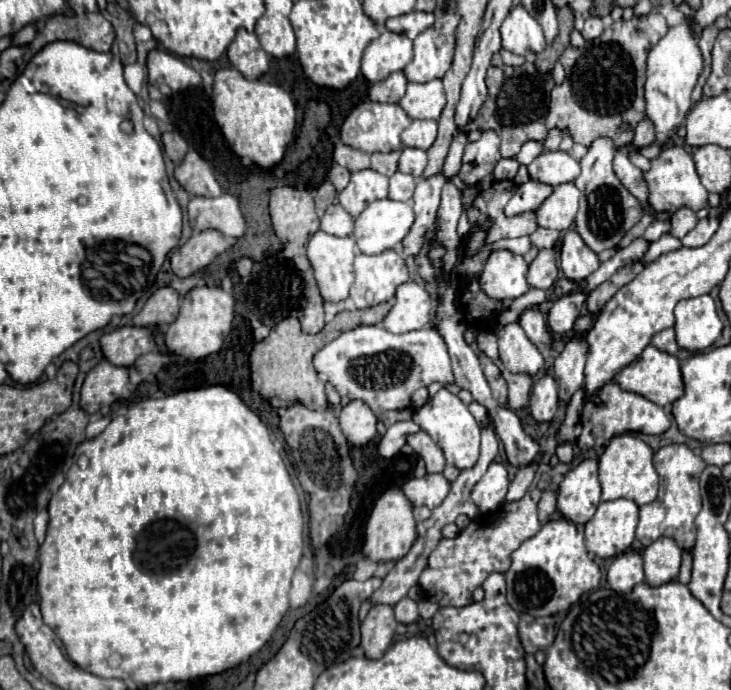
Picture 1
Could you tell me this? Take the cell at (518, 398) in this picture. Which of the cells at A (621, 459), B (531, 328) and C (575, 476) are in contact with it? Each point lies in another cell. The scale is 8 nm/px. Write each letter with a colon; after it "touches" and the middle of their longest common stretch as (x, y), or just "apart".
A: apart
B: apart
C: apart

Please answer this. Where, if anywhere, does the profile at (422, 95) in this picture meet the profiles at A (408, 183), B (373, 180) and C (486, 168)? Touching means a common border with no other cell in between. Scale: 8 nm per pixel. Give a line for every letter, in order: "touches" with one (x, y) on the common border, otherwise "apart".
A: apart
B: apart
C: apart

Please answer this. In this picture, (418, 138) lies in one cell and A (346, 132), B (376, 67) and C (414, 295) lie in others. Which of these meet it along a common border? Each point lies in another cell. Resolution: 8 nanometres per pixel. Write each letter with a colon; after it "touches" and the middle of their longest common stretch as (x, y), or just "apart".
A: touches (403, 130)
B: apart
C: apart

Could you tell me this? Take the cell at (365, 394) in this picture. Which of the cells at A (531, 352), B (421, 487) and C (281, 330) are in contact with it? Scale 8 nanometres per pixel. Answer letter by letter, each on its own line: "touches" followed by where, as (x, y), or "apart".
A: apart
B: apart
C: touches (334, 339)

